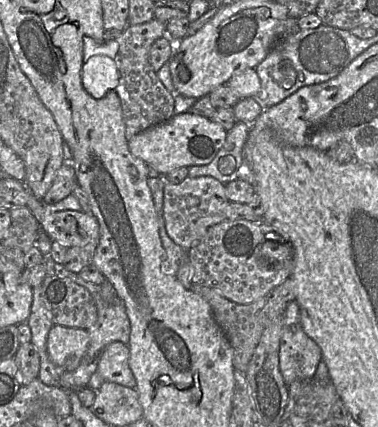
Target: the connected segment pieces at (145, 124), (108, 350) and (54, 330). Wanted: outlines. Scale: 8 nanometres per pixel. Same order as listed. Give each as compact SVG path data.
M153 18L139 25L128 25L116 39L118 50L113 58L119 72L119 84L115 92L121 101L127 140L133 136L170 120L174 115L174 96L158 79L149 63L152 44L166 36L166 22Z
M112 342L102 351L97 372L105 381L135 388L136 379L129 365L130 349L122 342Z
M53 325L47 338L47 353L54 364L71 372L79 366L89 342L87 329Z

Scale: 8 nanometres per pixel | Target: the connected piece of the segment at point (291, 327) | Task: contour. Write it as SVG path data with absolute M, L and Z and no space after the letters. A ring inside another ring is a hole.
M292 300L284 313L279 369L286 385L314 377L322 359L318 344L303 330L300 307Z

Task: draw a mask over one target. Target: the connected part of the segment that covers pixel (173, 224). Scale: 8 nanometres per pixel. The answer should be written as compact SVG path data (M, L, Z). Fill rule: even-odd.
M188 176L180 183L166 182L164 187L163 217L167 234L185 250L201 239L207 230L227 219L230 201L225 184L211 176Z

